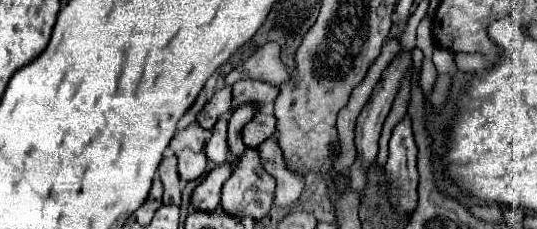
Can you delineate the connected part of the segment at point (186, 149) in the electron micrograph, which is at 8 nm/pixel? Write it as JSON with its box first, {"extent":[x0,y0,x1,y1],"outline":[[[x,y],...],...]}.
{"extent":[171,123,211,181],"outline":[[[191,123],[189,127],[175,133],[171,139],[171,149],[179,159],[179,175],[185,181],[197,179],[205,173],[207,157],[205,143],[211,137],[211,131],[199,127],[199,123]]]}

